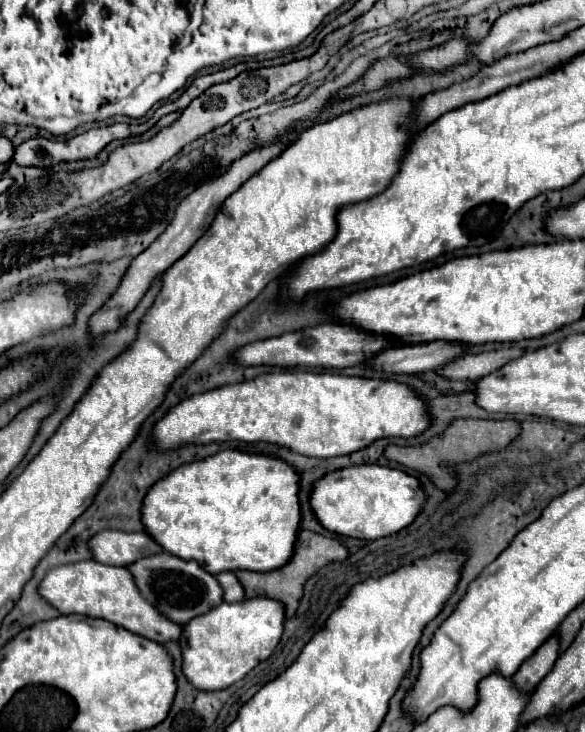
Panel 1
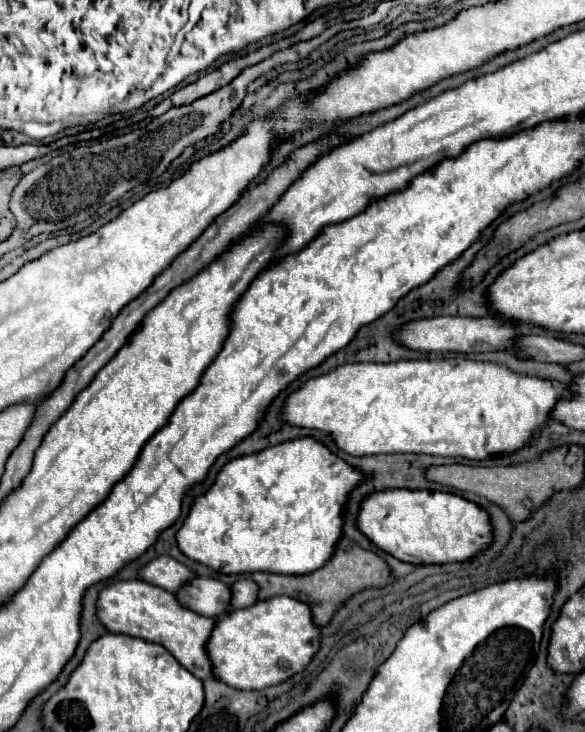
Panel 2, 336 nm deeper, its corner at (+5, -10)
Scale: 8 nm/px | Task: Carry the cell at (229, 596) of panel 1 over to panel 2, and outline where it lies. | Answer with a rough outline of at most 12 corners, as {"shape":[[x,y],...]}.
{"shape":[[242,578],[232,586],[232,608],[248,608],[258,600],[258,584]]}

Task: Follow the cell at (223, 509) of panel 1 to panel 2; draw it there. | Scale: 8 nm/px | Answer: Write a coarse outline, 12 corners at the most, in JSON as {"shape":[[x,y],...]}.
{"shape":[[314,438],[228,462],[178,548],[306,574],[366,474]]}

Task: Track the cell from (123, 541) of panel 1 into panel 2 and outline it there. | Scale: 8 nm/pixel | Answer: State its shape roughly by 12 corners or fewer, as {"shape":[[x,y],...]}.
{"shape":[[170,556],[142,568],[140,578],[178,592],[194,572]]}

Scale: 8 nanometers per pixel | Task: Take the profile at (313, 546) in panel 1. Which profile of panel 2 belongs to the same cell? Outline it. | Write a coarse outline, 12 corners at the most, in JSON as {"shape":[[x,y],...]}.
{"shape":[[342,538],[316,572],[254,572],[260,600],[292,596],[328,626],[356,592],[396,578],[386,560]]}

